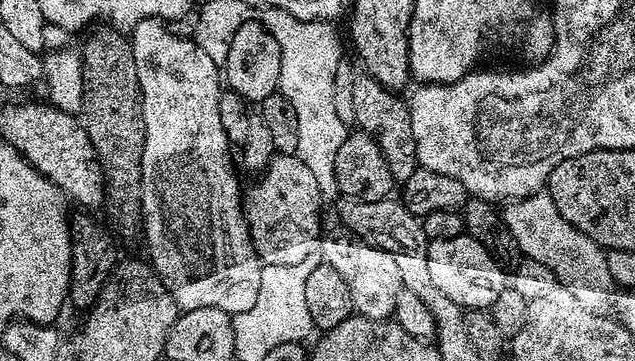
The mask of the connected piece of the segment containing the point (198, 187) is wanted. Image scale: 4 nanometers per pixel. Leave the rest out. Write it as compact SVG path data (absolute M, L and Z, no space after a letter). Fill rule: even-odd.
M146 18L140 24L136 24L132 33L129 35L130 43L132 44L132 52L134 53L134 59L136 60L136 76L138 77L138 83L140 84L140 92L142 93L142 111L144 112L144 156L142 157L142 221L144 223L144 238L146 234L146 246L150 249L150 255L148 255L148 261L153 266L155 272L160 276L160 280L168 288L168 292L172 292L172 300L176 300L179 311L185 312L188 310L195 310L196 308L220 308L224 312L228 312L232 316L240 313L248 313L253 305L256 304L256 296L259 295L260 280L263 263L260 261L257 252L254 250L254 245L250 239L250 229L246 227L246 211L244 209L244 190L243 187L238 187L238 174L234 171L234 164L236 168L236 162L230 159L230 153L232 153L232 147L228 136L224 136L224 127L220 125L220 96L224 89L223 83L220 81L220 66L219 63L212 60L212 56L208 56L208 52L204 52L204 48L200 48L193 37L186 36L181 38L178 34L173 34L169 30L169 25L163 24L157 18Z

